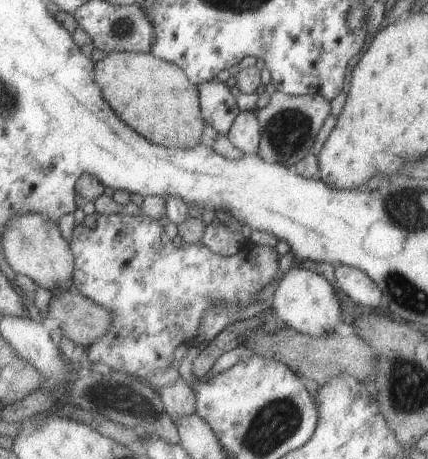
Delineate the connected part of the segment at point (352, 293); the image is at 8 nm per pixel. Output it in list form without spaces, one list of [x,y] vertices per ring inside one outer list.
[[[336,263],[333,264],[333,274],[336,285],[352,299],[353,303],[360,303],[374,309],[379,305],[384,305],[381,299],[382,291],[360,269]]]

